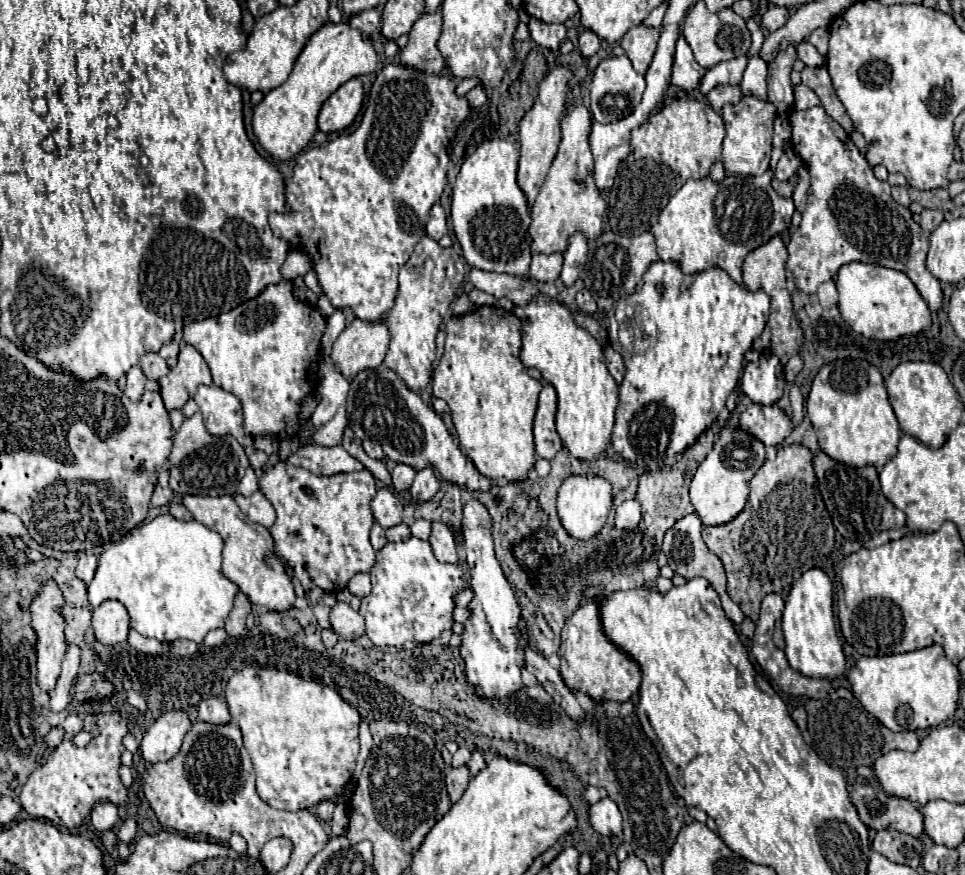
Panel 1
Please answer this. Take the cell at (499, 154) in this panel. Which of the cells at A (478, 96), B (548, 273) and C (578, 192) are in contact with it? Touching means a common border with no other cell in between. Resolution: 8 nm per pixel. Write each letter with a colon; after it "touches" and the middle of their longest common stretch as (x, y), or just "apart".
A: apart
B: touches (529, 265)
C: touches (527, 231)

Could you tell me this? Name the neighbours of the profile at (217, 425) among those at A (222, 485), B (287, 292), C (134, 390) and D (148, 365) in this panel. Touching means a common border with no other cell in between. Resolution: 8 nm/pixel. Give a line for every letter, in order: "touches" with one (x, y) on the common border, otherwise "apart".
A: touches (218, 435)
B: touches (240, 404)
C: apart
D: apart

